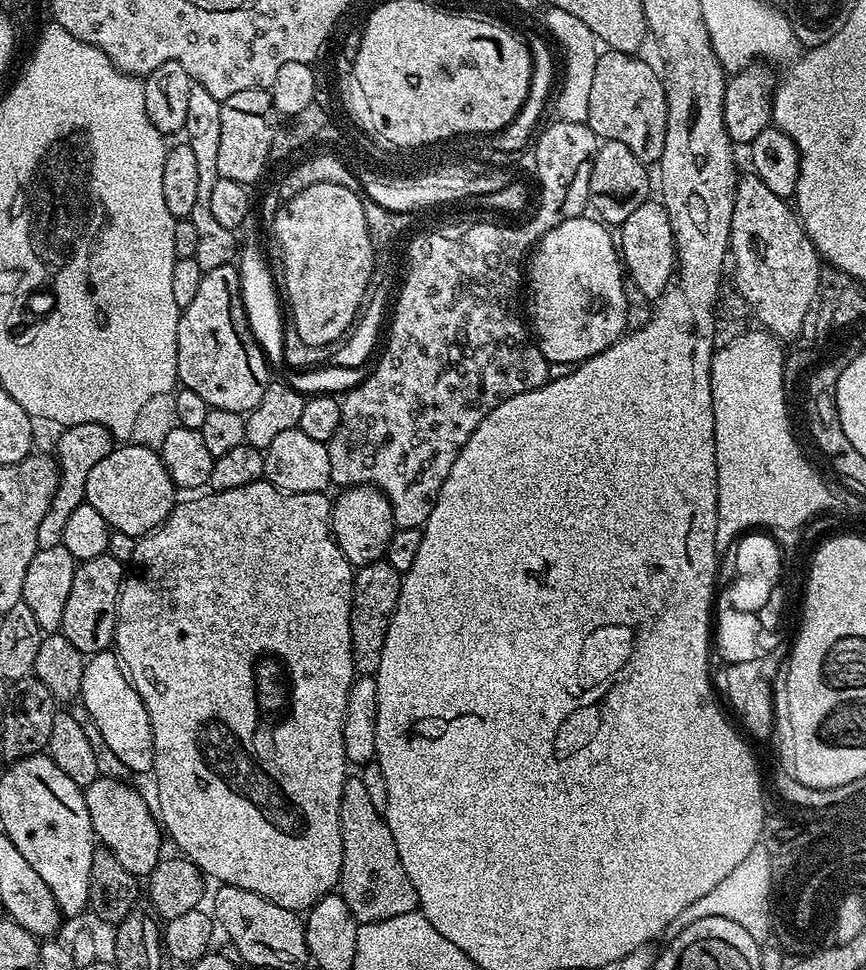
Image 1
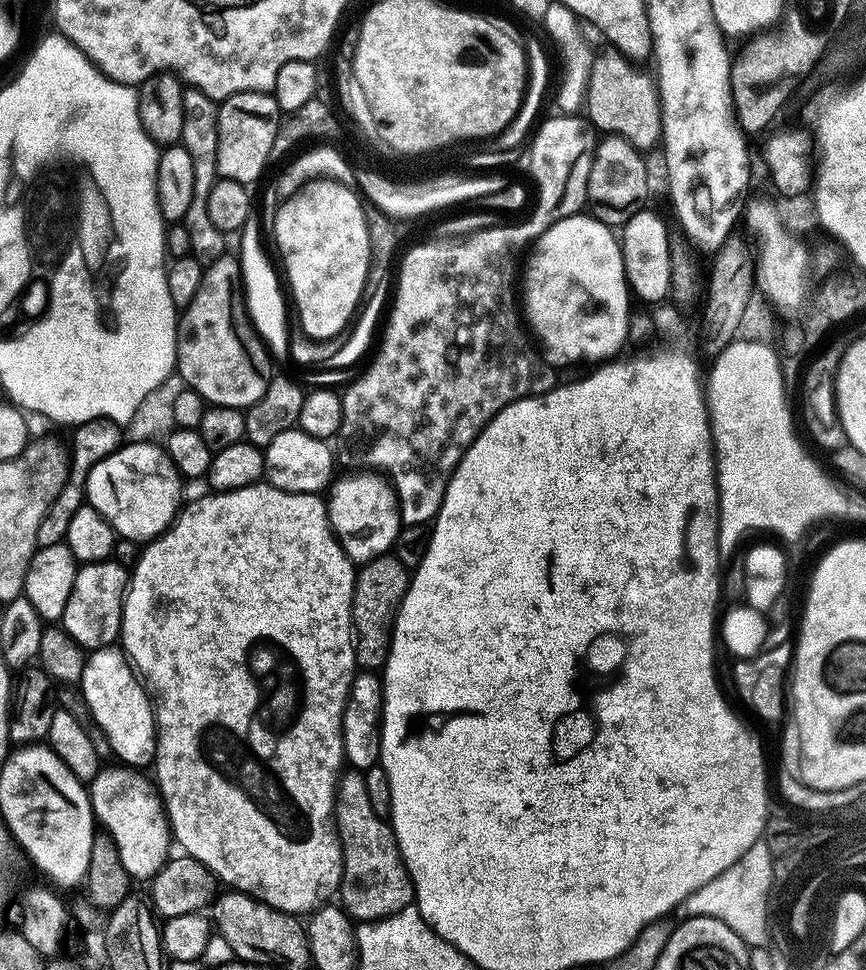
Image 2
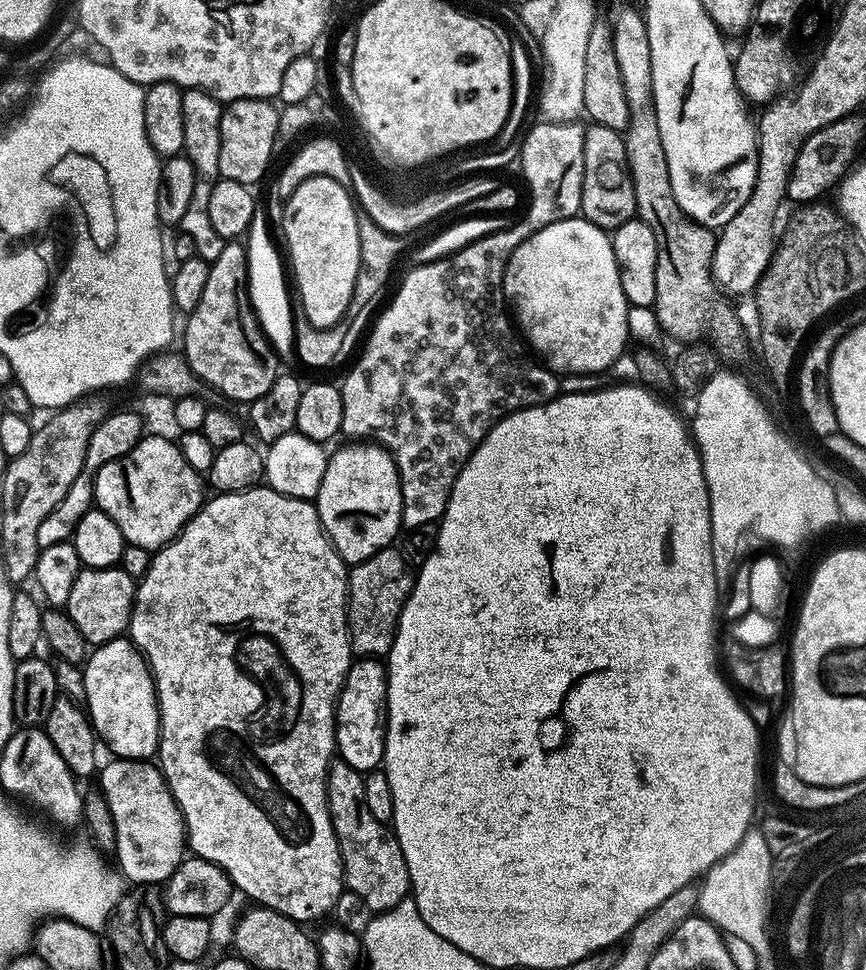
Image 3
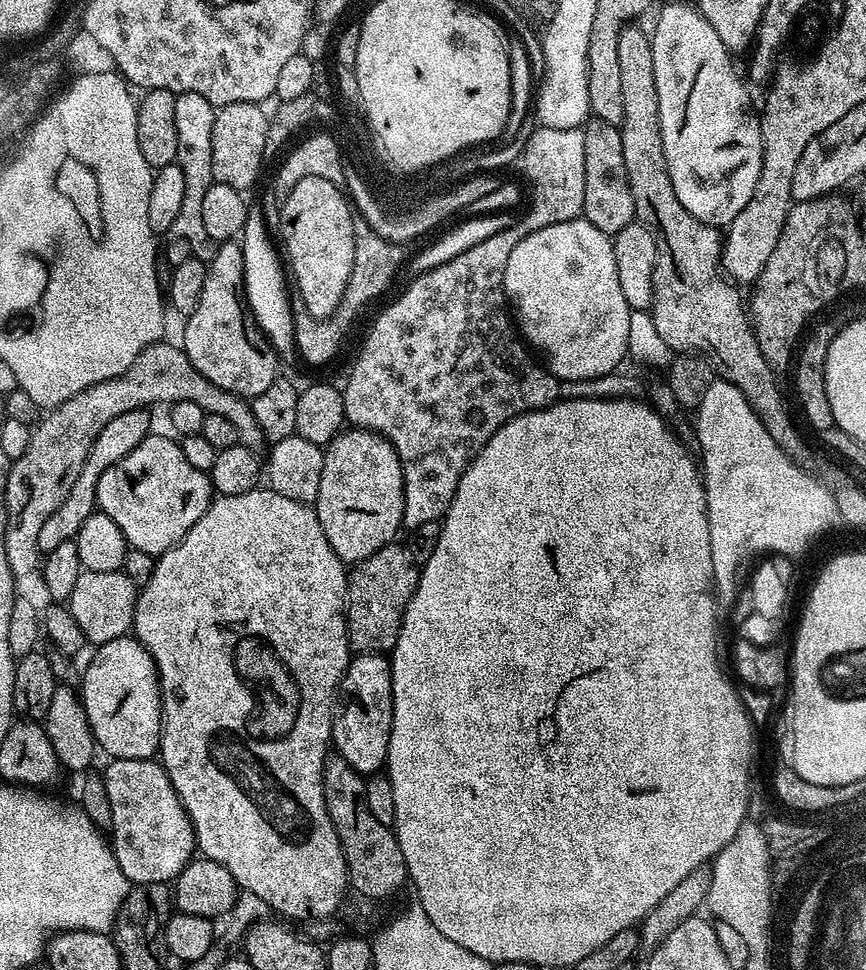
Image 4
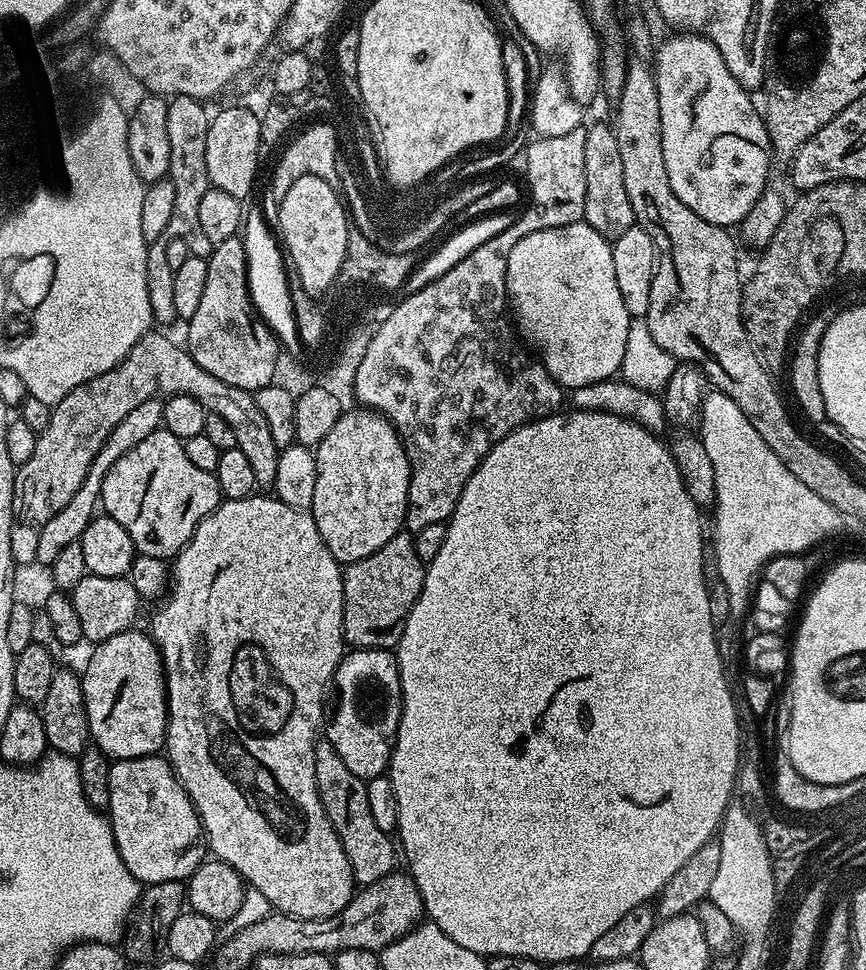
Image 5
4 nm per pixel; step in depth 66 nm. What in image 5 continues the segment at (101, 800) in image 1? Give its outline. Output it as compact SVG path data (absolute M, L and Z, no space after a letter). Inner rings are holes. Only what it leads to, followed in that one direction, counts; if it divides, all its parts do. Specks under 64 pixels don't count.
M163 755L115 761L110 767L110 806L106 812L118 854L141 885L187 881L205 859L200 816Z

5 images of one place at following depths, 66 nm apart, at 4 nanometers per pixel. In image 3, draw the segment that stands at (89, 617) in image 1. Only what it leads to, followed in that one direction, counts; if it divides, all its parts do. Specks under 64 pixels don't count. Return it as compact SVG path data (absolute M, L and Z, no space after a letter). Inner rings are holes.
M81 567L78 578L70 590L66 605L69 618L78 626L78 634L90 646L99 646L111 640L121 639L127 633L128 623L132 620L132 607L136 601L137 581L126 570L115 568Z

